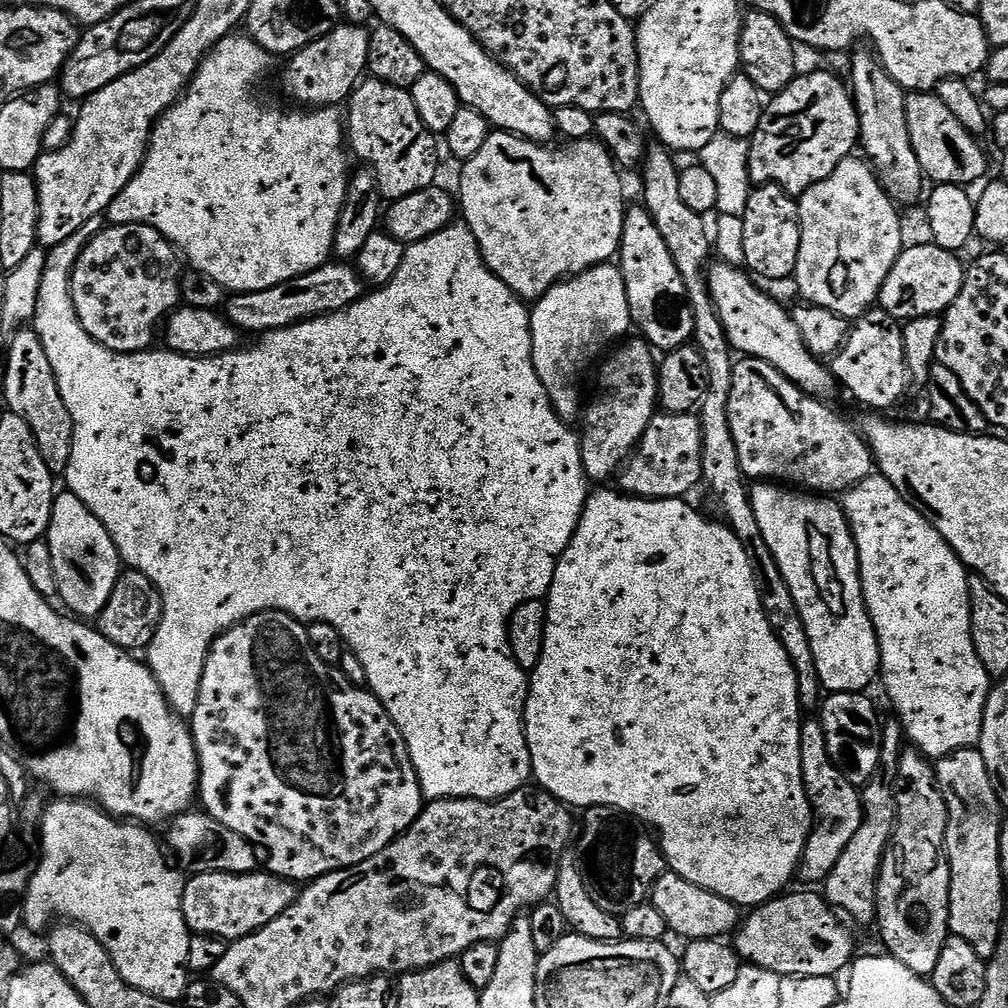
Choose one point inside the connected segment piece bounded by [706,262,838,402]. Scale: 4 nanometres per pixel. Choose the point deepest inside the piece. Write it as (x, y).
(756, 325)

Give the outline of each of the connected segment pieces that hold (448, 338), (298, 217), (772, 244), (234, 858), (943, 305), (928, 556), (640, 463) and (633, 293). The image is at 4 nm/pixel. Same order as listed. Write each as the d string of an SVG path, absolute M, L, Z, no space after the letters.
M453 222L438 234L434 234L430 241L430 247L432 247L432 276L401 274L391 284L377 287L373 291L376 292L373 296L372 293L364 295L354 308L347 308L329 316L319 316L313 320L303 320L300 324L282 330L265 332L257 339L260 341L253 348L241 346L235 352L223 352L220 356L178 356L175 354L152 356L153 354L106 350L106 346L94 342L94 338L90 338L90 334L86 334L82 322L78 322L69 281L67 279L56 280L51 267L42 270L42 286L38 286L38 306L30 324L38 334L38 338L42 338L42 347L46 350L46 358L50 358L50 366L54 366L54 378L58 382L62 402L66 402L66 410L70 410L70 418L74 422L74 446L70 454L68 468L63 474L63 479L68 480L67 491L82 498L82 502L86 502L86 506L94 514L94 518L98 518L98 522L102 522L102 526L106 526L114 546L120 552L121 561L129 569L146 574L146 578L150 578L150 582L154 582L160 592L164 603L164 619L160 621L160 629L156 631L154 638L147 646L146 663L152 669L154 678L160 683L164 697L171 704L173 712L181 718L191 717L194 706L198 706L198 690L202 686L202 670L206 666L208 652L212 649L212 643L227 628L241 624L246 618L259 612L284 612L287 616L293 616L294 619L305 625L326 622L330 626L334 626L334 630L338 630L338 634L342 634L347 651L353 652L358 658L358 662L362 662L362 670L366 670L368 688L384 703L386 714L390 714L394 726L398 726L408 747L410 762L418 774L418 782L424 792L425 801L500 800L504 796L514 794L533 779L530 750L524 733L524 703L528 700L530 676L529 673L520 669L518 662L512 657L512 651L508 645L508 623L514 610L518 610L518 606L531 600L544 600L547 597L554 578L554 570L578 526L584 503L588 501L590 481L584 474L579 435L575 431L572 433L568 429L571 427L556 413L548 397L546 386L542 386L542 382L534 370L529 305L514 295L506 286L506 282L499 280L488 269L478 250L478 242L474 238L474 234L463 223Z
M233 34L222 38L213 46L212 51L209 52L202 63L200 63L200 69L193 74L191 82L187 88L184 89L183 96L172 105L171 108L167 108L164 111L164 115L160 117L156 122L155 128L152 129L152 138L148 146L148 155L145 156L143 162L140 164L140 168L134 174L132 181L126 185L122 190L122 194L118 194L114 198L114 202L110 202L108 211L106 213L107 219L112 224L145 224L150 226L154 230L158 230L163 236L169 240L179 251L182 253L183 259L189 260L191 271L201 272L206 274L206 278L210 278L214 282L218 282L229 293L235 294L237 292L257 292L258 290L266 290L270 286L278 286L282 282L286 282L290 278L298 278L302 274L306 274L310 270L314 270L318 266L329 263L330 257L333 255L332 251L332 239L336 233L336 227L338 226L338 218L340 217L340 211L344 205L344 189L346 187L346 172L344 176L344 152L346 156L346 124L342 119L341 113L336 108L313 108L311 110L296 110L300 112L287 112L284 108L275 108L272 104L260 104L260 100L256 97L256 87L264 80L264 75L268 72L268 61L270 61L269 52L262 48L258 42L252 40L251 36L247 34Z
M777 184L753 187L742 217L742 231L746 249L744 264L753 277L761 281L795 277L800 249L800 205L797 197Z
M200 810L181 813L170 823L164 844L181 871L189 875L198 873L252 873L259 867L255 845Z
M931 242L905 247L894 262L886 282L882 282L878 306L901 322L923 316L940 316L952 303L964 285L966 264L950 250L942 250Z
M870 475L848 489L847 492L843 493L842 507L858 550L864 605L872 619L872 625L876 631L878 646L880 647L880 671L878 676L881 681L884 679L884 692L888 695L893 710L896 711L893 712L895 719L900 721L900 727L903 728L905 737L911 743L912 740L916 743L913 744L915 751L929 758L949 756L963 748L977 747L982 734L984 711L990 691L990 677L986 666L982 666L982 662L974 650L972 623L970 622L970 594L968 593L969 569L964 567L963 562L958 558L958 554L946 542L946 538L942 538L942 534L938 534L938 530L934 530L932 523L921 512L914 510L914 506L910 506L910 502L906 502L906 498L902 498L902 494L898 494L898 490L894 490L894 486L890 486L890 482L884 476Z
M661 411L646 426L636 451L628 457L618 473L621 493L639 496L641 500L679 500L687 497L696 487L701 487L702 426L699 415L687 412L674 414Z
M642 206L629 207L625 211L624 229L618 253L618 267L626 282L626 298L630 302L630 314L635 331L640 331L637 333L660 354L667 354L674 351L675 348L685 347L692 340L694 316L692 308L688 305L684 279L666 246L666 241L662 239L662 234L658 234L658 226L654 226L654 218Z

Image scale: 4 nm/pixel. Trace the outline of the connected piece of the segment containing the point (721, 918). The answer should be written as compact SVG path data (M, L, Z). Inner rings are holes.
M671 870L664 871L658 882L654 882L650 902L658 910L658 914L666 918L669 933L677 932L684 942L731 937L742 920L742 912L737 905L710 890L702 890L702 886L686 882L686 878Z

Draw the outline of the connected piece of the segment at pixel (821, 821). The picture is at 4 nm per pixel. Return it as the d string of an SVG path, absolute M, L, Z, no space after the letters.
M805 719L800 726L800 745L802 746L802 782L812 807L812 833L804 847L798 869L799 879L804 879L808 886L823 885L824 880L838 866L838 858L842 858L842 850L850 846L850 838L858 834L858 826L864 821L864 806L861 789L855 788L846 778L842 778L842 770L830 762L830 754L826 750L826 734L822 730L819 719Z

